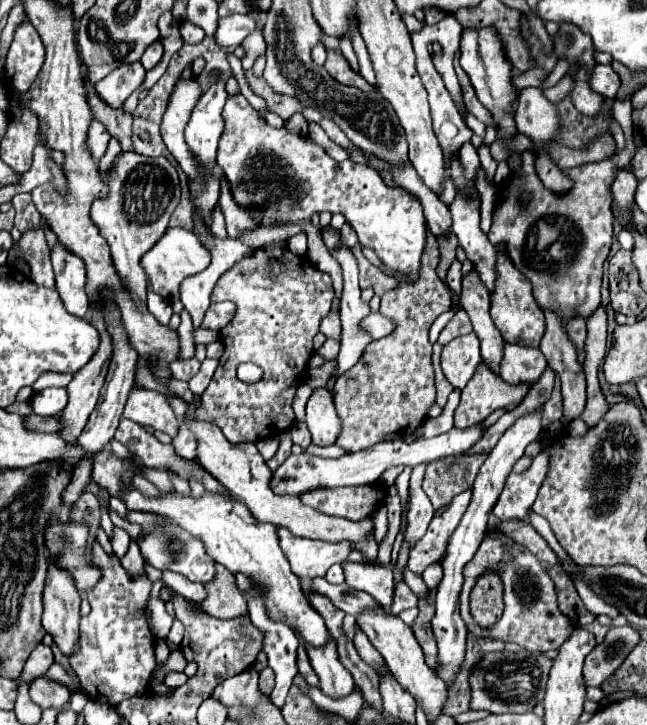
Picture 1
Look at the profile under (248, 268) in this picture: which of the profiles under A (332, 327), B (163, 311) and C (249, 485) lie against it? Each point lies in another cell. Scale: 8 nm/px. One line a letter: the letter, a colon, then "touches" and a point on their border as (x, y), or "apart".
A: touches (322, 319)
B: apart
C: touches (221, 430)

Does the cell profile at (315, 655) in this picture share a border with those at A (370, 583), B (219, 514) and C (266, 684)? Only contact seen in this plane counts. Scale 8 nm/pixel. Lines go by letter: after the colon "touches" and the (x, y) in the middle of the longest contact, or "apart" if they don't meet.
A: apart
B: touches (318, 646)
C: apart

